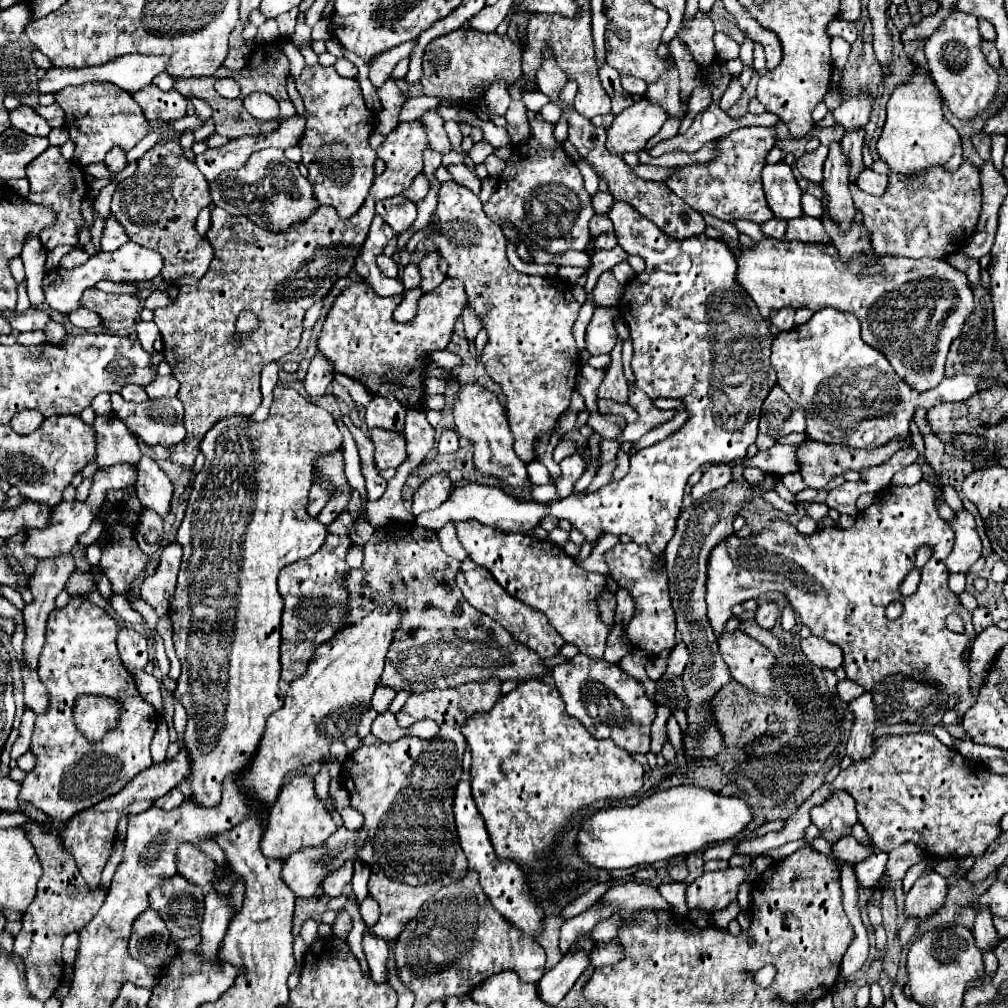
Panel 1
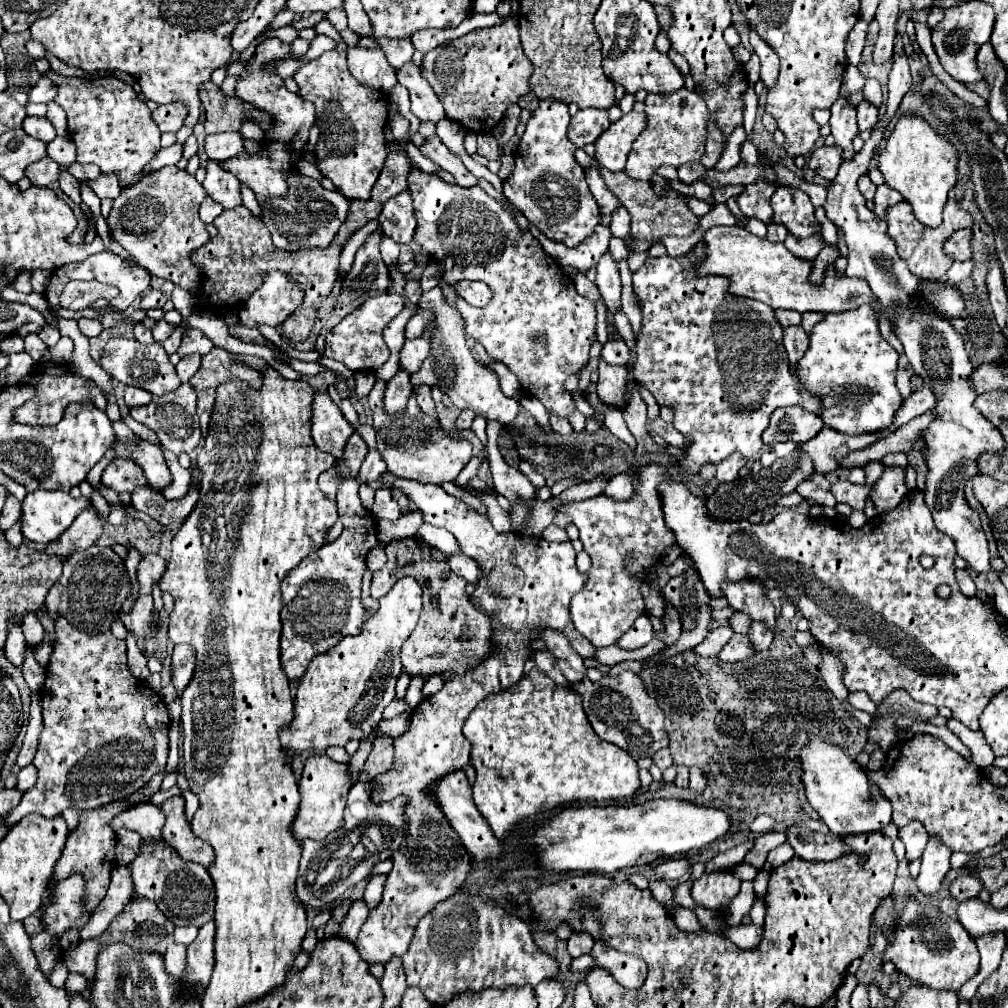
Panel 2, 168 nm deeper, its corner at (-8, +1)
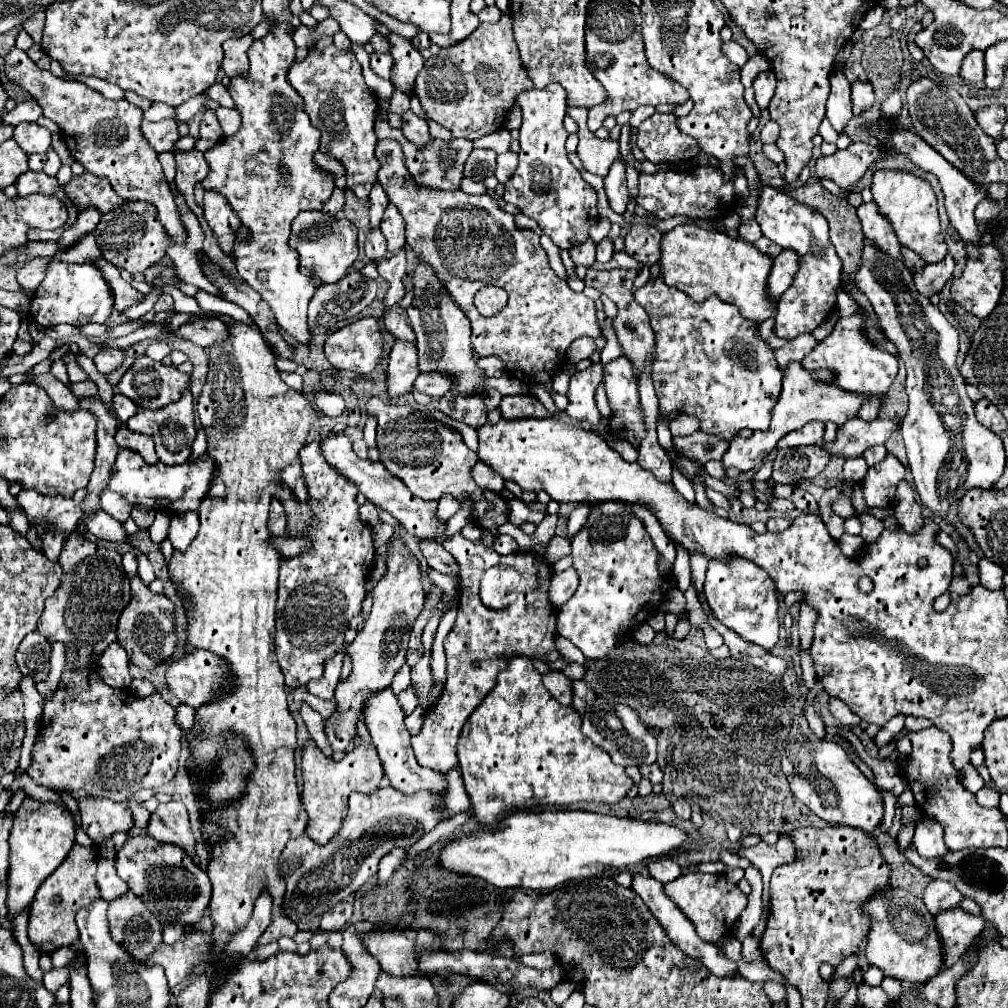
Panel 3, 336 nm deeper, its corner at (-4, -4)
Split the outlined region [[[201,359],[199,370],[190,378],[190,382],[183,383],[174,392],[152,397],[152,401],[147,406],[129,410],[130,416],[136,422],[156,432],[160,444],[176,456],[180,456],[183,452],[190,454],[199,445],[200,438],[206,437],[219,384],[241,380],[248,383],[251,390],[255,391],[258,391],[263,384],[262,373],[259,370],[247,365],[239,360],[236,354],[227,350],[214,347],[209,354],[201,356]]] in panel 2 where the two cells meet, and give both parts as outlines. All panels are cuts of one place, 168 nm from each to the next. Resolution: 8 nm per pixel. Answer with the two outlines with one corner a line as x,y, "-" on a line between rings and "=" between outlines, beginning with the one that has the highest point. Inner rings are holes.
212,348
212,351
201,356
201,359
198,372
189,381
197,395
196,414
201,434
206,437
219,384
241,380
248,383
251,390
258,391
263,384
263,377
259,370
239,360
236,354
222,348
=
190,382
183,383
177,390
163,396
152,397
152,401
147,406
140,406
129,410
130,416
156,432
160,444
175,454
180,456
183,452
190,454
192,450
199,445
201,434
201,426
199,418
196,414
197,395
194,387

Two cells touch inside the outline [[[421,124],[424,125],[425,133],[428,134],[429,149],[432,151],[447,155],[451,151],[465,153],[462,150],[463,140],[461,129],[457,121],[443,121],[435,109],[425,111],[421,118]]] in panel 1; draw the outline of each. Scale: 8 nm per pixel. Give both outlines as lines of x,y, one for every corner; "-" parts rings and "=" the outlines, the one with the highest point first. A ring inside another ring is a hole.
435,109
424,112
421,118
421,124
424,125
425,133
428,134
429,149
441,153
442,156
453,151
452,143
450,143
444,127
444,121
435,112
=
449,119
448,121
444,121
444,127
446,129
448,139
450,139
450,143
452,143
452,150
457,153
465,153
461,147
464,136
462,136
463,134
461,134
461,129
459,129
459,123

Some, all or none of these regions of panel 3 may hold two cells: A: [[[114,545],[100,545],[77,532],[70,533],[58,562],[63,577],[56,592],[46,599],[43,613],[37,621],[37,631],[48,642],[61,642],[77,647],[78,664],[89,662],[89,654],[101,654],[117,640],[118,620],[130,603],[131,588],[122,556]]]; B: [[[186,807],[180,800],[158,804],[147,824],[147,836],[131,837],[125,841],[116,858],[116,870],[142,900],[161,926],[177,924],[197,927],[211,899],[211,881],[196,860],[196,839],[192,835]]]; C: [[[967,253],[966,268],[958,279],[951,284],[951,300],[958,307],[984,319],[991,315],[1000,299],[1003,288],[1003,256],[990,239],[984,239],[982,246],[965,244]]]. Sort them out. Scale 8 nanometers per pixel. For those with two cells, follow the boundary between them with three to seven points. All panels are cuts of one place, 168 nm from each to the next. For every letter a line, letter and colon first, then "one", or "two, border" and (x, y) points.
A: one
B: two, border (147, 836), (151, 836), (161, 843), (173, 843), (195, 859)
C: one

